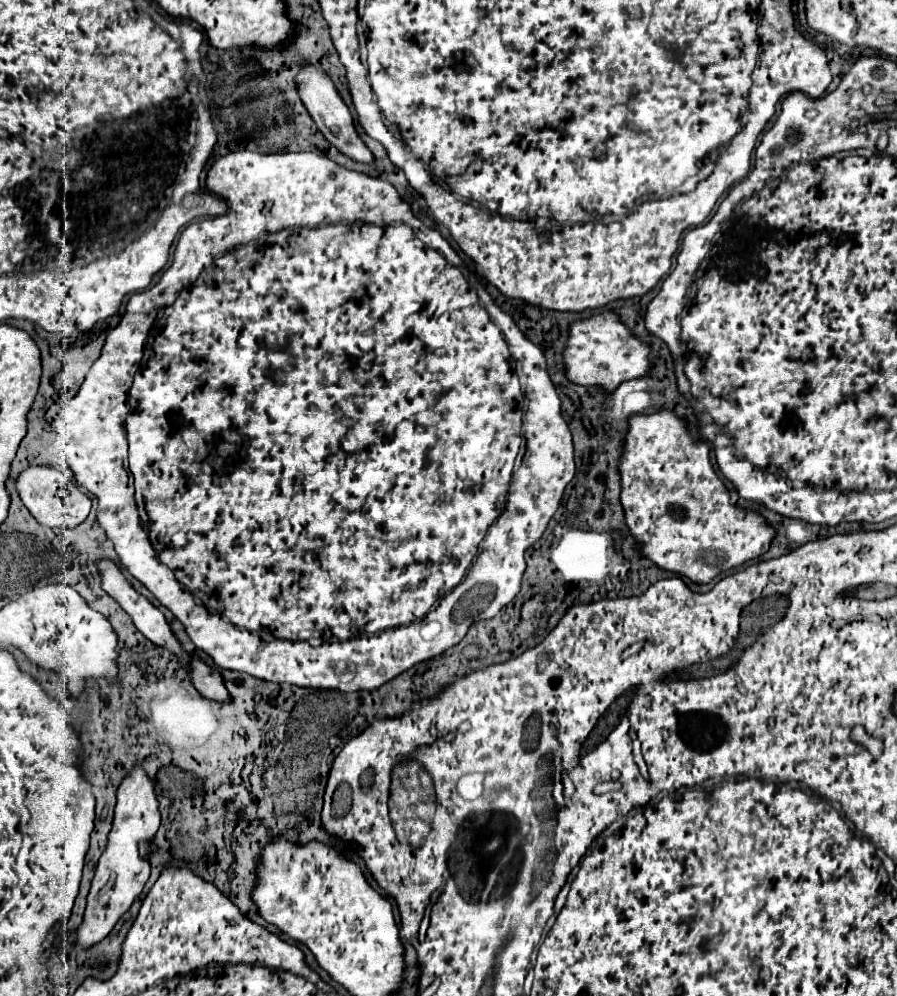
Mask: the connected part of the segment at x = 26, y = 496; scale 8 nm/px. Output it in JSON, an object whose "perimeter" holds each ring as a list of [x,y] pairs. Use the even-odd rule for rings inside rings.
{"perimeter":[[[54,465],[28,467],[16,477],[16,489],[18,489],[22,503],[32,513],[32,517],[38,519],[38,523],[48,525],[48,527],[72,529],[72,527],[80,525],[90,513],[90,499],[72,483],[70,469],[60,471]]]}

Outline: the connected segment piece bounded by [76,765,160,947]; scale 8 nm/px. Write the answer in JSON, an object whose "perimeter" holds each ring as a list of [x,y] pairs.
{"perimeter":[[[136,765],[122,779],[118,787],[114,825],[108,835],[106,851],[102,853],[96,867],[96,875],[92,879],[84,921],[78,929],[78,943],[76,943],[78,947],[90,947],[100,939],[104,939],[112,931],[116,921],[130,909],[134,899],[142,893],[150,877],[150,863],[140,853],[140,845],[144,841],[152,841],[158,827],[160,827],[160,809],[158,809],[154,779],[148,777],[148,773],[140,765]]]}

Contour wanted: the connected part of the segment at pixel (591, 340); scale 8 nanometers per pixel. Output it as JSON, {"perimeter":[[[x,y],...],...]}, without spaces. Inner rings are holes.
{"perimeter":[[[602,311],[588,319],[574,321],[568,327],[568,341],[562,353],[566,377],[584,387],[598,387],[604,391],[616,391],[624,381],[646,377],[652,369],[650,345],[638,339],[622,321],[616,311]]]}

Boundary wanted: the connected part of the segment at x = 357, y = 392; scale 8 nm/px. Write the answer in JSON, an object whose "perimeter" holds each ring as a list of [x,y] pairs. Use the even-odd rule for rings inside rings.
{"perimeter":[[[242,149],[242,151],[236,151],[236,153],[228,153],[228,155],[224,155],[224,157],[220,157],[220,159],[216,159],[216,161],[214,161],[214,165],[212,165],[212,167],[210,167],[210,171],[208,171],[208,177],[206,177],[206,187],[208,187],[208,189],[210,189],[210,191],[212,191],[212,193],[216,193],[216,195],[222,195],[222,197],[224,197],[224,199],[226,199],[226,201],[228,201],[228,211],[226,211],[226,215],[218,215],[218,217],[210,217],[210,219],[204,219],[204,221],[198,221],[198,223],[192,223],[192,225],[188,225],[188,227],[186,227],[186,229],[184,229],[184,231],[182,231],[182,235],[180,235],[180,239],[178,239],[178,245],[176,245],[176,251],[174,251],[174,261],[172,261],[172,265],[170,265],[170,269],[166,269],[166,271],[164,271],[164,273],[162,273],[162,277],[160,277],[160,281],[158,281],[158,283],[156,283],[156,285],[154,285],[154,287],[150,287],[150,289],[148,289],[148,291],[142,291],[142,293],[134,293],[134,295],[132,295],[132,297],[130,297],[130,301],[128,301],[128,305],[126,305],[126,313],[124,313],[124,317],[122,317],[122,319],[120,319],[120,323],[118,323],[118,325],[116,325],[116,327],[114,327],[114,329],[112,329],[112,331],[110,331],[110,333],[108,333],[108,337],[106,337],[106,343],[104,343],[104,349],[102,349],[102,355],[100,355],[100,357],[98,357],[98,359],[96,359],[96,363],[94,363],[94,365],[92,365],[92,369],[90,369],[90,371],[88,371],[88,375],[86,375],[86,379],[84,379],[84,383],[82,383],[82,387],[80,387],[80,391],[78,391],[78,393],[76,393],[76,397],[74,397],[74,399],[72,399],[72,401],[70,401],[70,403],[68,403],[68,405],[66,405],[66,407],[64,407],[64,409],[62,409],[62,411],[60,411],[60,415],[58,415],[58,417],[56,417],[56,423],[52,423],[52,425],[54,425],[54,431],[52,431],[52,445],[54,445],[54,449],[56,449],[56,445],[58,445],[58,447],[60,447],[60,449],[62,449],[62,451],[64,451],[64,455],[66,455],[66,459],[68,459],[68,465],[70,465],[70,467],[72,467],[72,471],[74,471],[74,479],[76,479],[76,483],[78,483],[78,485],[82,485],[82,487],[86,487],[86,489],[88,489],[88,491],[90,491],[90,493],[92,493],[92,495],[96,495],[96,499],[98,499],[98,515],[96,515],[96,517],[98,517],[98,523],[100,523],[100,527],[102,527],[102,529],[104,529],[104,531],[106,531],[106,535],[108,535],[108,539],[110,539],[110,541],[112,541],[112,543],[114,543],[114,549],[116,549],[116,553],[118,553],[118,557],[120,557],[120,563],[122,563],[122,567],[124,567],[124,569],[128,569],[128,571],[130,571],[130,573],[132,573],[132,575],[134,575],[134,577],[136,577],[136,579],[138,579],[138,581],[140,581],[140,583],[142,583],[142,585],[144,585],[144,587],[146,587],[146,589],[148,589],[148,591],[150,591],[150,593],[152,593],[152,595],[154,595],[154,597],[156,597],[156,599],[158,599],[158,601],[160,601],[160,603],[162,603],[162,605],[164,605],[164,607],[168,607],[168,609],[170,609],[170,611],[172,611],[172,613],[174,613],[174,615],[176,615],[176,619],[178,619],[178,621],[180,621],[180,623],[182,623],[182,625],[184,625],[184,629],[186,629],[186,633],[188,633],[188,637],[190,637],[190,641],[192,641],[192,643],[194,643],[194,645],[196,645],[196,647],[198,647],[198,649],[202,649],[202,651],[206,651],[206,653],[208,653],[208,655],[210,655],[210,657],[212,657],[212,659],[214,659],[214,663],[216,663],[216,665],[218,665],[218,667],[220,667],[220,669],[232,669],[232,671],[242,671],[242,673],[248,673],[248,675],[252,675],[252,677],[258,677],[258,679],[264,679],[264,681],[274,681],[274,683],[290,683],[290,685],[298,685],[298,687],[312,687],[312,689],[338,689],[338,691],[362,691],[362,689],[378,689],[378,687],[380,687],[380,685],[384,685],[384,683],[386,683],[386,681],[390,681],[390,679],[394,679],[394,677],[396,677],[396,675],[400,675],[400,673],[404,673],[404,671],[408,671],[408,669],[410,669],[410,667],[412,667],[412,665],[416,665],[416,663],[420,663],[420,661],[424,661],[424,659],[430,659],[430,657],[434,657],[434,655],[440,655],[440,653],[444,653],[444,651],[446,651],[446,649],[450,649],[450,647],[454,647],[454,645],[458,645],[458,643],[460,643],[460,641],[462,641],[462,639],[464,639],[464,635],[466,635],[466,631],[468,631],[468,627],[470,627],[470,625],[472,625],[472,623],[474,623],[474,619],[492,619],[492,617],[494,617],[494,615],[496,615],[496,613],[498,613],[498,611],[500,611],[500,609],[502,609],[502,607],[506,607],[506,605],[508,605],[508,603],[510,603],[510,601],[512,601],[512,599],[514,599],[514,597],[516,597],[516,595],[518,595],[518,591],[520,591],[520,581],[522,581],[522,573],[524,573],[524,569],[526,569],[526,561],[524,561],[524,553],[526,553],[526,549],[528,549],[528,547],[530,547],[530,545],[532,545],[532,543],[536,543],[536,541],[538,541],[538,539],[540,539],[540,537],[542,537],[542,533],[544,533],[544,531],[546,531],[546,525],[548,525],[548,521],[550,521],[550,519],[552,519],[552,515],[554,515],[554,513],[556,513],[556,509],[558,509],[558,505],[560,505],[560,499],[562,499],[562,495],[564,495],[564,489],[566,489],[566,485],[568,485],[568,483],[570,483],[570,481],[572,481],[572,477],[574,477],[574,455],[572,455],[572,451],[574,451],[574,449],[572,449],[572,435],[570,435],[570,429],[568,429],[568,425],[566,425],[566,421],[564,421],[564,417],[562,417],[562,411],[560,411],[560,397],[558,397],[558,395],[556,395],[556,389],[554,389],[554,385],[552,385],[552,381],[550,381],[550,377],[548,377],[548,371],[546,371],[546,359],[544,359],[544,353],[542,353],[542,349],[540,349],[540,347],[536,347],[536,345],[534,345],[534,343],[532,343],[532,341],[530,341],[530,339],[528,339],[528,337],[526,337],[526,335],[524,335],[524,333],[522,333],[522,331],[520,331],[520,329],[518,329],[518,325],[516,325],[516,323],[514,323],[514,319],[512,319],[512,315],[510,315],[510,313],[504,313],[504,311],[502,311],[502,309],[500,309],[500,327],[498,327],[498,329],[500,329],[500,331],[502,331],[502,335],[508,335],[508,339],[506,339],[506,342],[505,342],[505,340],[504,340],[504,339],[500,339],[500,331],[496,331],[496,325],[494,325],[494,323],[492,323],[492,321],[490,321],[490,315],[488,315],[488,311],[486,311],[486,309],[484,309],[484,307],[482,307],[482,305],[480,305],[480,299],[478,299],[478,295],[476,295],[476,291],[474,291],[474,289],[472,289],[472,287],[470,287],[470,283],[468,283],[468,281],[466,281],[466,277],[464,277],[464,275],[462,275],[462,271],[460,271],[460,269],[458,269],[458,267],[452,267],[452,263],[448,263],[448,261],[446,261],[446,259],[444,259],[444,255],[456,255],[456,253],[454,253],[454,249],[452,249],[452,247],[450,247],[450,245],[448,245],[448,241],[446,241],[446,239],[444,239],[444,237],[442,237],[442,233],[440,233],[440,231],[438,231],[438,229],[430,229],[430,227],[426,227],[426,225],[424,225],[424,223],[422,223],[422,221],[418,221],[418,219],[416,219],[416,217],[414,217],[414,213],[412,213],[412,209],[410,209],[410,205],[408,205],[408,203],[406,203],[406,201],[404,201],[404,199],[402,199],[402,197],[400,197],[400,193],[398,193],[398,191],[396,191],[396,189],[394,189],[394,185],[390,185],[390,183],[388,183],[388,181],[382,181],[382,179],[376,179],[376,177],[370,177],[370,175],[366,175],[366,173],[358,173],[358,171],[350,171],[350,169],[344,169],[344,167],[340,167],[340,165],[338,165],[338,163],[334,163],[334,161],[330,161],[330,159],[328,159],[328,157],[326,157],[326,155],[322,155],[322,153],[274,153],[274,154],[262,154],[262,153],[254,153],[254,151],[246,151],[246,149]],[[408,225],[410,225],[410,227],[412,227],[412,229],[416,229],[416,231],[420,231],[420,233],[428,233],[428,245],[426,245],[426,243],[424,243],[424,241],[422,241],[422,239],[420,239],[420,237],[418,237],[418,235],[416,235],[416,233],[414,233],[414,231],[412,231],[412,229],[410,229],[410,227],[408,227]],[[518,377],[519,377],[519,379],[520,379],[520,381],[522,381],[522,383],[523,383],[523,384],[522,384],[522,385],[523,385],[523,390],[524,390],[524,394],[525,394],[525,397],[526,397],[526,399],[528,399],[528,403],[527,403],[527,406],[526,406],[526,409],[525,409],[525,411],[524,411],[524,395],[522,395],[522,391],[520,391],[520,381],[518,381]],[[522,430],[524,430],[524,432],[523,432],[523,438],[524,438],[524,439],[525,439],[525,442],[526,442],[526,453],[524,453],[524,457],[523,457],[523,459],[522,459],[522,465],[520,465],[520,469],[518,469],[518,471],[516,471],[516,473],[514,473],[514,475],[512,475],[512,467],[514,467],[514,459],[516,459],[516,455],[518,455],[518,449],[520,449],[520,443],[522,443],[522,433],[520,433],[520,431],[522,431]],[[128,445],[130,445],[130,471],[132,471],[132,477],[134,477],[134,487],[136,487],[136,501],[135,501],[135,497],[134,497],[134,493],[135,493],[135,488],[134,488],[134,487],[133,487],[133,485],[132,485],[132,483],[130,483],[130,477],[129,477],[129,473],[128,473],[128,469],[126,469],[126,463],[128,463]],[[478,545],[480,545],[480,555],[478,555],[478,559],[476,559],[476,563],[474,563],[474,565],[472,565],[472,567],[470,567],[470,563],[472,563],[472,559],[474,559],[474,557],[476,557],[476,553],[478,553]],[[458,583],[460,583],[460,595],[454,595],[454,593],[452,593],[452,589],[454,589],[454,587],[456,587],[456,585],[458,585]],[[250,631],[252,631],[252,633],[272,633],[272,635],[274,635],[274,637],[276,637],[276,639],[270,639],[270,641],[268,641],[268,639],[266,639],[266,637],[264,637],[264,635],[252,635],[252,633],[250,633]],[[312,637],[314,637],[314,639],[316,639],[316,641],[320,641],[320,643],[309,643],[309,642],[308,642],[308,639],[312,639]]]}

